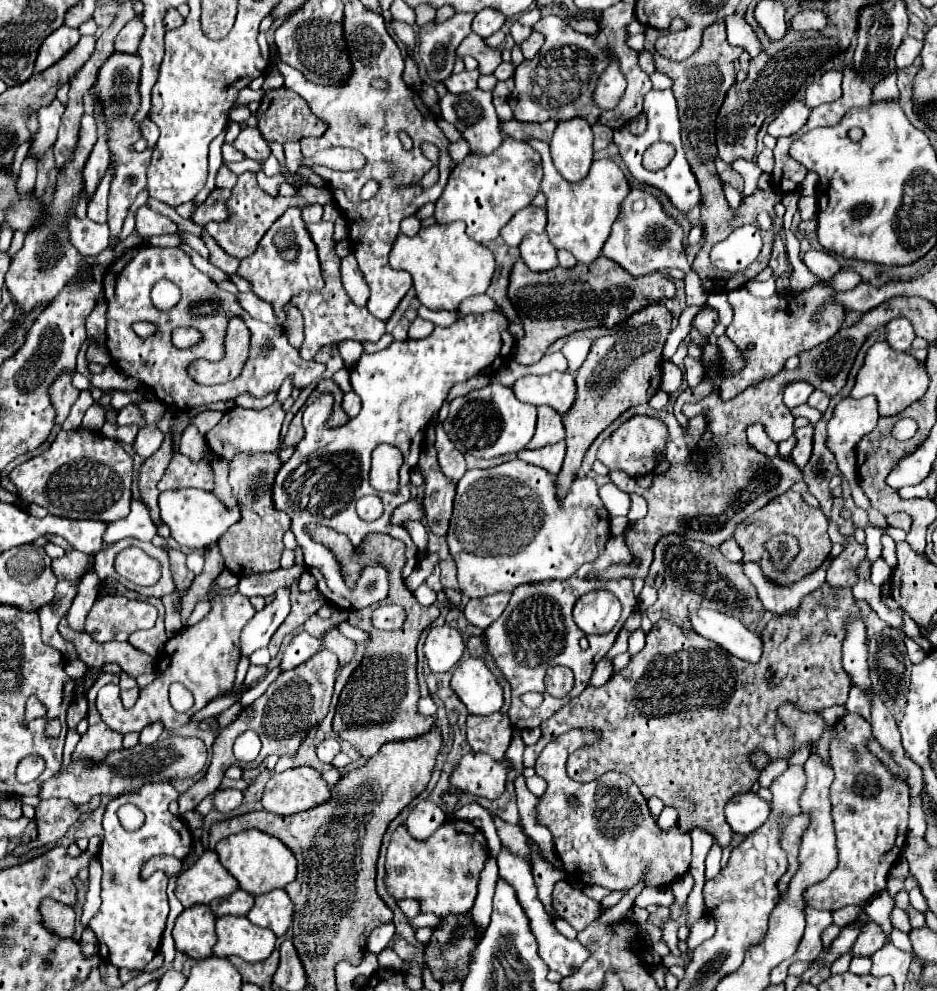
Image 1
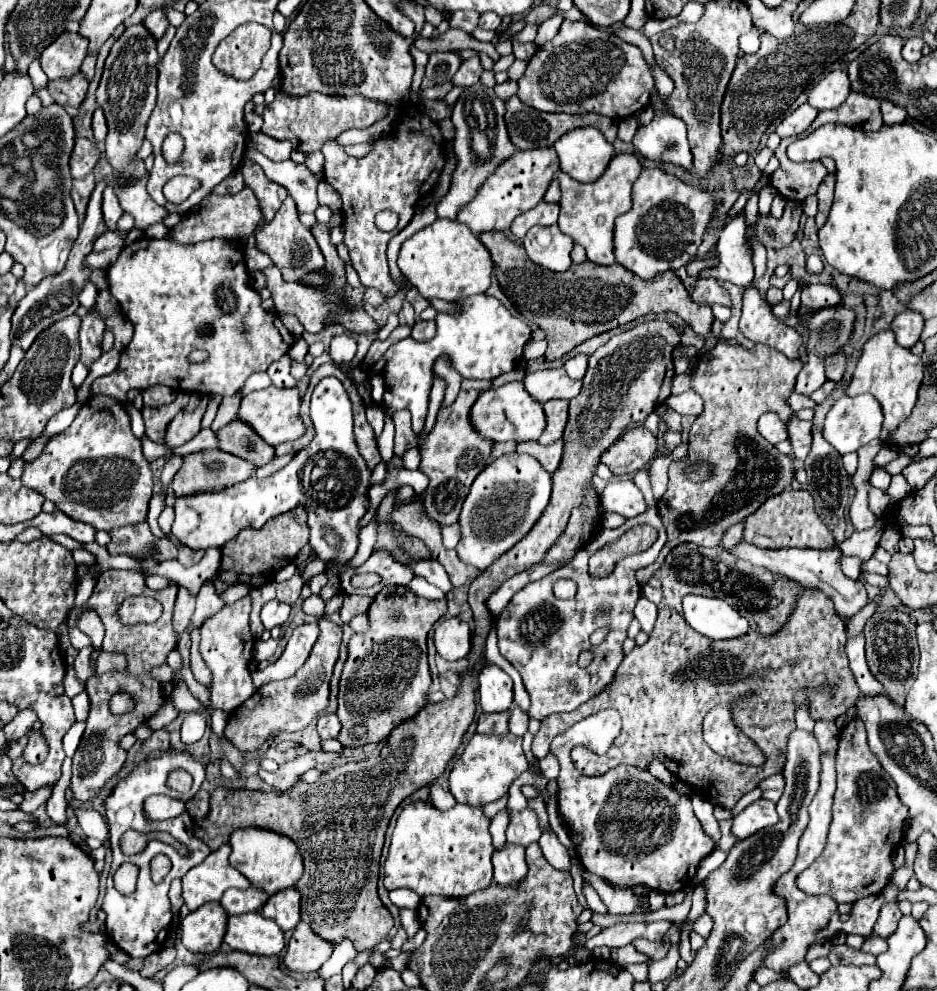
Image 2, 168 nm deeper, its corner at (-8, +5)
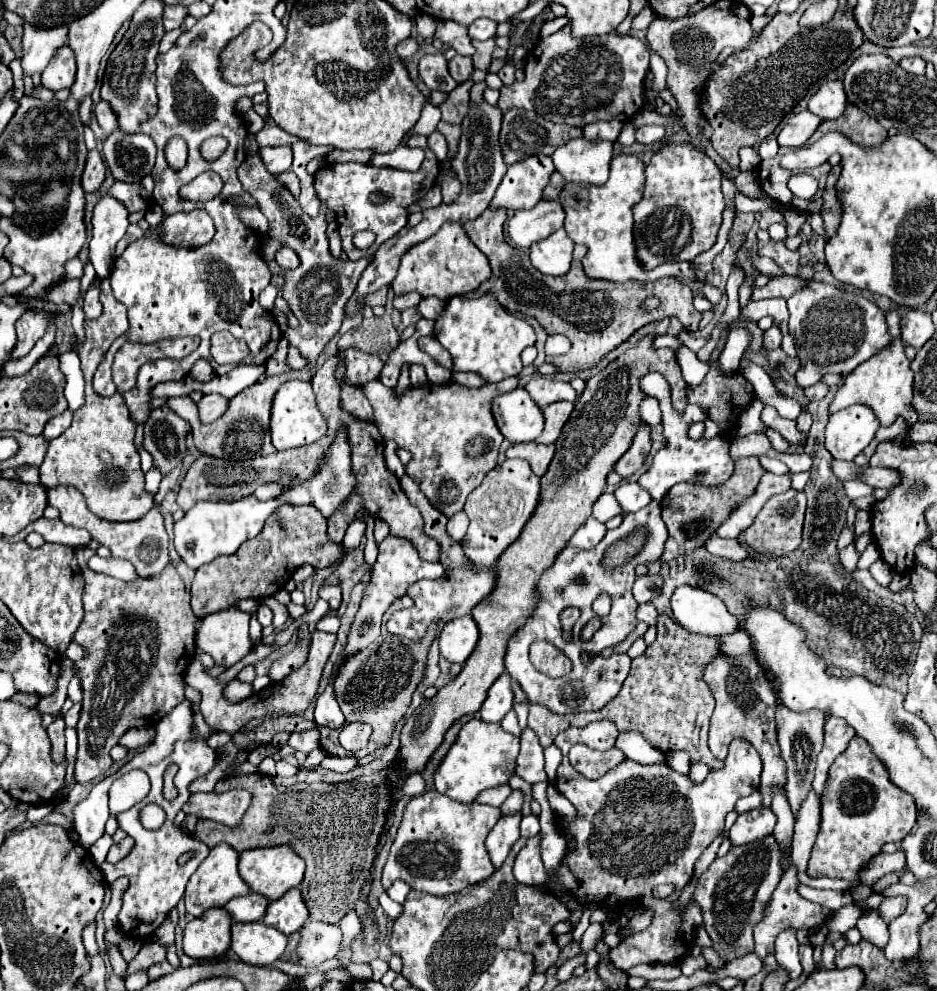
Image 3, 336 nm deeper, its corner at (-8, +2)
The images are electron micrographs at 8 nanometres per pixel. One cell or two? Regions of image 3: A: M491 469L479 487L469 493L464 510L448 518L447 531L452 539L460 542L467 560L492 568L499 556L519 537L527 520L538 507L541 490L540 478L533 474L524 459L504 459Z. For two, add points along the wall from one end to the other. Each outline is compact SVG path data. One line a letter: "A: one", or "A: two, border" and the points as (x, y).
A: two, border (464, 509), (469, 522), (465, 534), (460, 541)

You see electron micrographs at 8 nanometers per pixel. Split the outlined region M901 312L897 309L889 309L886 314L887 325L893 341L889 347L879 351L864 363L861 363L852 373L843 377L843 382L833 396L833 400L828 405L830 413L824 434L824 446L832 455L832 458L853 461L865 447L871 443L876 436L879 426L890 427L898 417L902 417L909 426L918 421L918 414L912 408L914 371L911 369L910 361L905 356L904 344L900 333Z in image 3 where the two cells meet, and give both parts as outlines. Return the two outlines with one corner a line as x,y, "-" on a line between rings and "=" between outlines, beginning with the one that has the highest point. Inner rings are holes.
889,309
886,314
887,325
893,341
889,347
879,351
864,363
861,363
852,373
843,377
843,382
828,405
830,414
835,414
840,409
861,404
869,407
883,427
890,427
898,417
902,417
909,426
918,421
918,414
912,408
914,371
910,361
905,356
904,344
900,333
901,312
897,309
=
851,405
830,414
824,446
832,458
853,461
874,439
879,426
879,420
869,407

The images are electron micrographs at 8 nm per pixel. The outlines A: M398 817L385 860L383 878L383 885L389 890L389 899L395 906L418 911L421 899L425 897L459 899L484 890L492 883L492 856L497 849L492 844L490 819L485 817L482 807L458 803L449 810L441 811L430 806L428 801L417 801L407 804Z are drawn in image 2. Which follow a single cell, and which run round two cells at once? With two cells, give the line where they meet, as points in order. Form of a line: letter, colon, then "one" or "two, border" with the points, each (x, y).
A: two, border (389, 891), (398, 887), (406, 887), (415, 891), (422, 898)

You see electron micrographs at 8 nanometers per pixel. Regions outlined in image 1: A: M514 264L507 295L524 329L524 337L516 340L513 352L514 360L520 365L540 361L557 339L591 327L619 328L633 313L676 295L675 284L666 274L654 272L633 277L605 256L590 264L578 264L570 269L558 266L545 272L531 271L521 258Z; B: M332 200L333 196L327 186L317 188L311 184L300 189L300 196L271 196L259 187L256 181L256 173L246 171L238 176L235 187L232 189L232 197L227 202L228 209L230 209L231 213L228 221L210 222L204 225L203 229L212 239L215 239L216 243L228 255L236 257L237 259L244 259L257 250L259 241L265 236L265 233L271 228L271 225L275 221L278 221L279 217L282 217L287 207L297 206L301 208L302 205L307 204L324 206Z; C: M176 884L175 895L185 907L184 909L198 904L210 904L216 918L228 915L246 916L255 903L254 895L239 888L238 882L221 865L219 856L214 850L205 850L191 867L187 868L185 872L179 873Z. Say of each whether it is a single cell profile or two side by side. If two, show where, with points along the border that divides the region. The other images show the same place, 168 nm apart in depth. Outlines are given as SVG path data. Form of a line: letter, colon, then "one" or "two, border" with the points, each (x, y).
A: one
B: one
C: two, border (238, 888), (226, 896), (212, 900), (210, 903)

